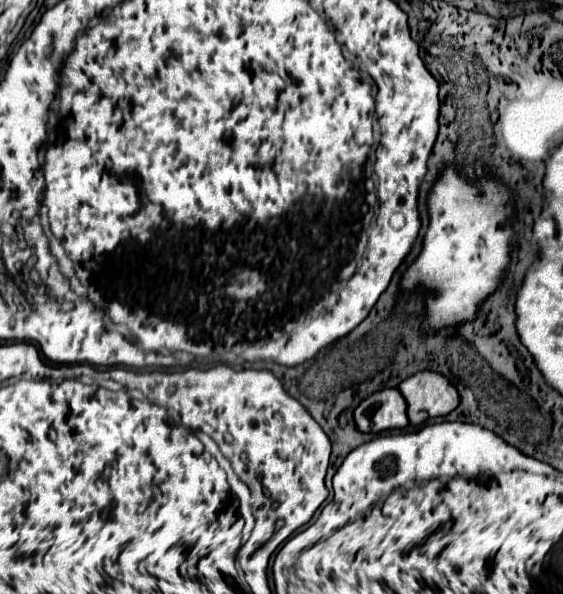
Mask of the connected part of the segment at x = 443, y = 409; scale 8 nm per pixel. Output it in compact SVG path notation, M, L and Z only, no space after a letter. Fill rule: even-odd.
M424 371L414 373L398 387L408 403L408 419L420 425L434 417L444 417L458 407L458 389L442 373Z

